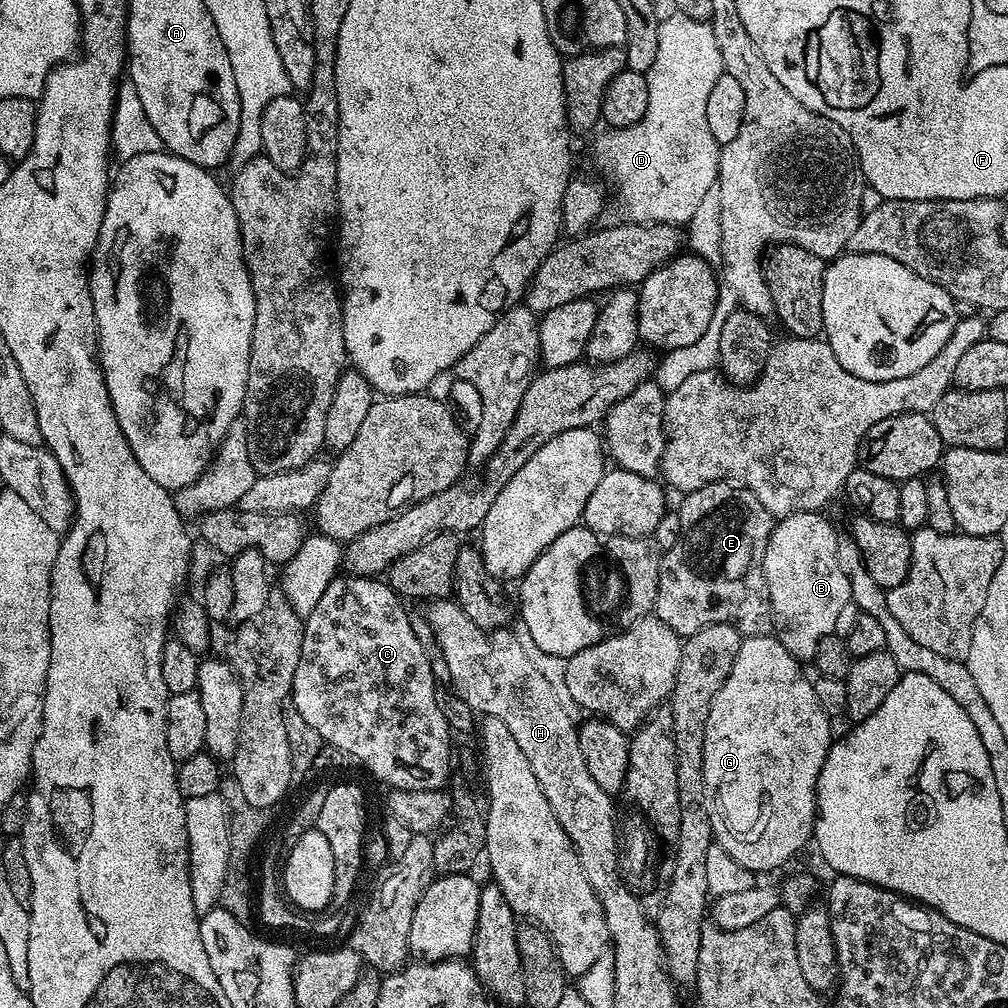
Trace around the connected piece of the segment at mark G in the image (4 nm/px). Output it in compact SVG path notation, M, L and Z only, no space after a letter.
M775 635L746 636L741 639L738 646L738 658L734 658L734 666L730 666L730 674L726 674L726 682L714 694L710 702L710 714L706 714L706 738L704 739L704 781L710 797L712 835L715 843L722 846L722 850L738 866L750 870L753 874L772 872L775 868L783 866L787 860L792 860L804 847L809 847L814 836L816 826L816 783L818 774L826 762L826 754L832 749L834 735L832 736L833 721L824 713L822 706L818 706L818 694L814 694L814 683L803 672L801 661L796 660L782 646L782 642Z

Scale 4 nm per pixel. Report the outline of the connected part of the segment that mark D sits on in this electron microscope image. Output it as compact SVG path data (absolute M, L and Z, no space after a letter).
M673 11L672 16L660 20L658 30L658 54L654 66L648 71L650 102L642 122L634 126L604 130L595 137L592 160L596 168L612 180L616 196L624 207L624 212L633 224L675 224L687 225L688 220L698 210L706 190L716 186L716 170L720 161L722 145L714 142L706 123L706 101L714 82L725 72L722 54L718 54L718 42L714 42L714 30L707 20L695 20L686 14Z

